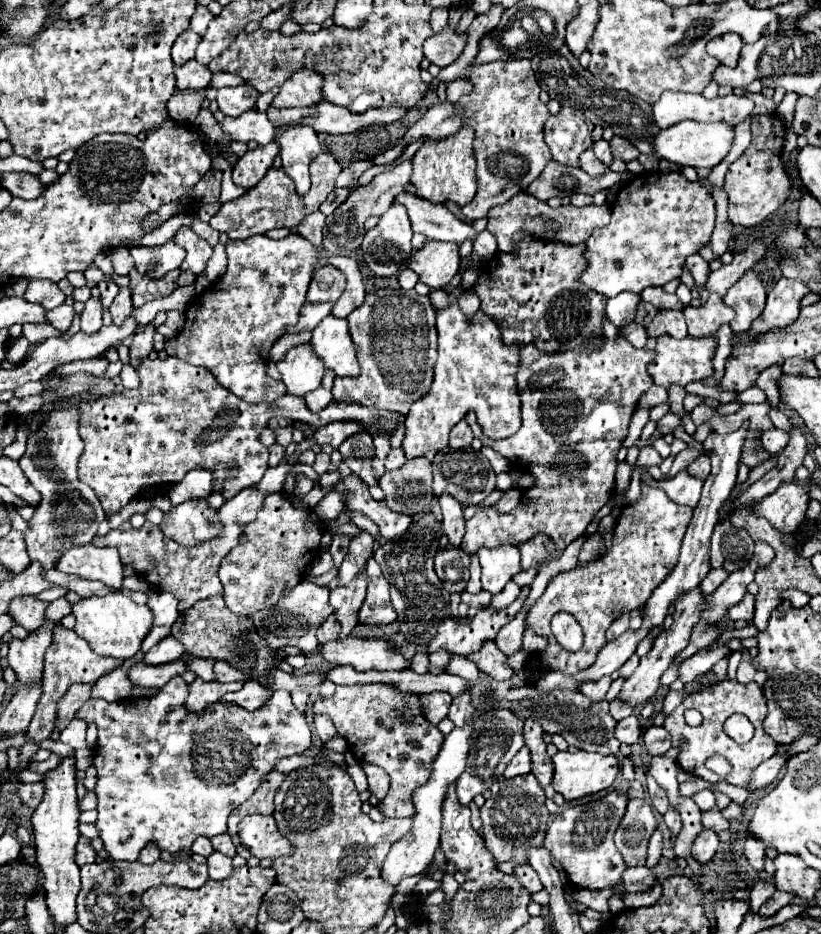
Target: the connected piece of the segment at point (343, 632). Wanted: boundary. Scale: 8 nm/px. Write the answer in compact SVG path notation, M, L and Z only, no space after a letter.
M364 574L358 582L354 582L354 586L338 586L330 592L330 604L336 608L334 616L340 622L338 640L348 638L354 626L358 624L358 610L362 606L364 596L366 596L366 576Z

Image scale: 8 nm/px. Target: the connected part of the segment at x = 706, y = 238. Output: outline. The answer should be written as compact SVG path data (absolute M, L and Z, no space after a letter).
M642 172L644 176L636 176L622 186L616 194L612 206L610 224L604 228L596 228L592 236L586 240L586 270L580 276L580 284L590 290L612 298L620 292L640 294L646 286L664 286L674 280L682 272L682 264L690 254L696 254L702 246L710 242L710 234L714 230L716 208L710 192L702 182L690 182L682 172Z

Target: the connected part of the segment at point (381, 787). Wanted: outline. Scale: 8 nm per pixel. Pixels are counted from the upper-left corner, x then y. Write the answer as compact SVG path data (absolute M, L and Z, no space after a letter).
M362 764L366 776L368 776L368 790L378 798L381 802L386 796L386 790L388 790L388 778L386 778L386 772L378 766L372 766L372 764Z

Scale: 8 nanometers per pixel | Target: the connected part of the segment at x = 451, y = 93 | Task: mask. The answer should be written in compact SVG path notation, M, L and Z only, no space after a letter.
M458 79L447 84L446 95L447 100L456 103L462 95L470 93L473 85L467 80Z

